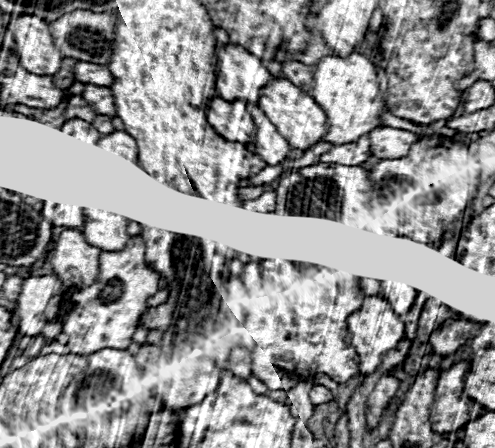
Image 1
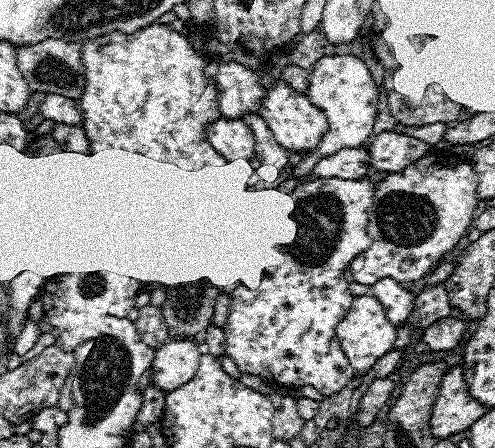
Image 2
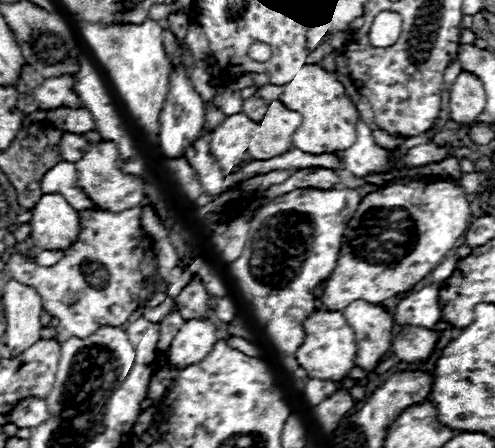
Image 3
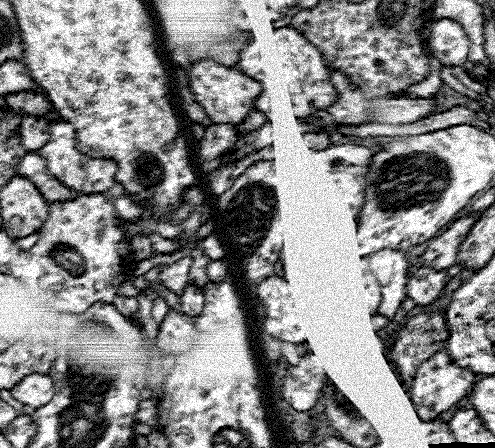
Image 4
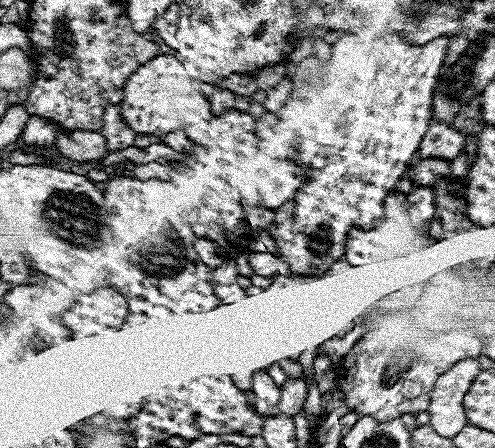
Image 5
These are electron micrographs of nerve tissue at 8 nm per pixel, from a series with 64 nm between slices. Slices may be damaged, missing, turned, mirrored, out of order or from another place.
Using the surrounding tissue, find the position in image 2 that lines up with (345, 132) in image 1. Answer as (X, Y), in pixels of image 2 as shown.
(350, 140)

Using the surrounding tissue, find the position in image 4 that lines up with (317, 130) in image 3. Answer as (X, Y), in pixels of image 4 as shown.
(300, 94)

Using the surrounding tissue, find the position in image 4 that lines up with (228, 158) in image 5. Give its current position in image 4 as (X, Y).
(218, 104)

